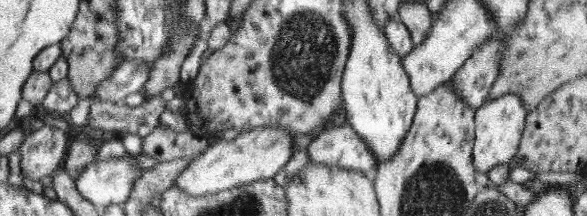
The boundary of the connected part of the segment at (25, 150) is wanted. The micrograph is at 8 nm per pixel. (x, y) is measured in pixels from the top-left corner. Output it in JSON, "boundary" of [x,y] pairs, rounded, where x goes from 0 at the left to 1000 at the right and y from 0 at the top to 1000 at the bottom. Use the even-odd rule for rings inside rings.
{"boundary":[[[73,588],[43,634],[34,681],[36,787],[43,819],[66,838],[77,810],[94,796],[114,699],[114,634],[97,606],[90,616],[85,588]]]}

